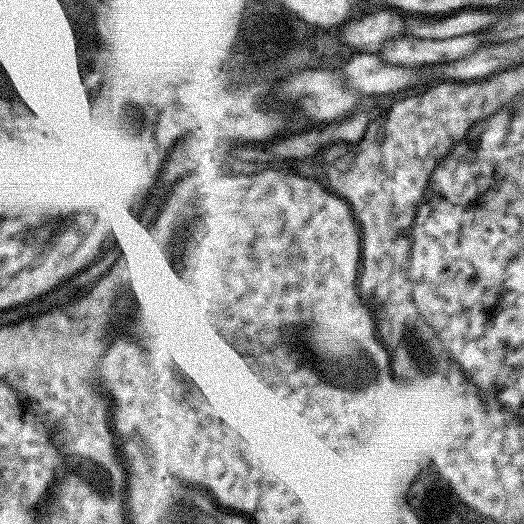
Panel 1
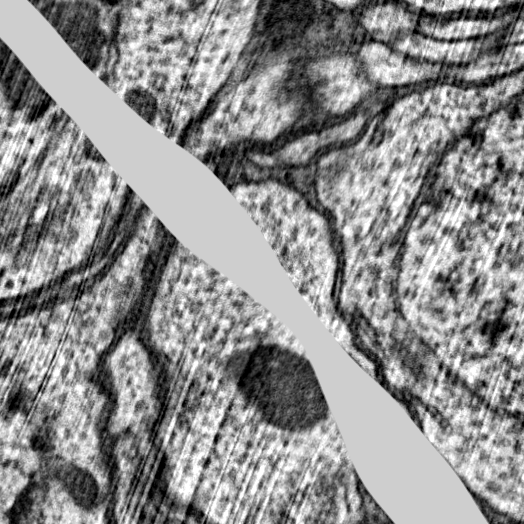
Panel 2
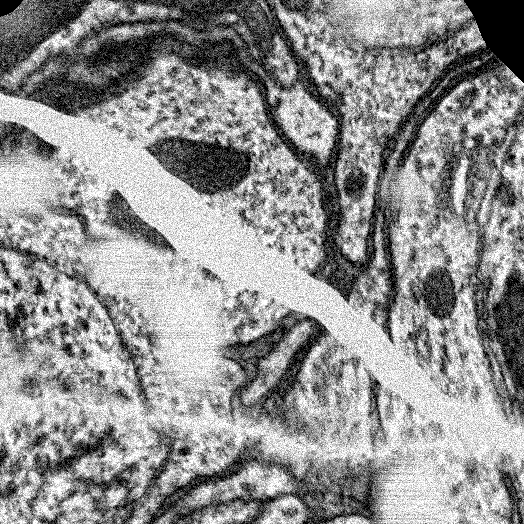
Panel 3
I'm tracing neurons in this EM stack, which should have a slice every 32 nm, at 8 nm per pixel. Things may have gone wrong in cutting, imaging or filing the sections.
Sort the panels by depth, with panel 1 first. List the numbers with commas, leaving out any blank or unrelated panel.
1, 2, 3

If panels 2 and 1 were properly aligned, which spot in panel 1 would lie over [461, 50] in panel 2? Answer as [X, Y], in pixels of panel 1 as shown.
[464, 44]

